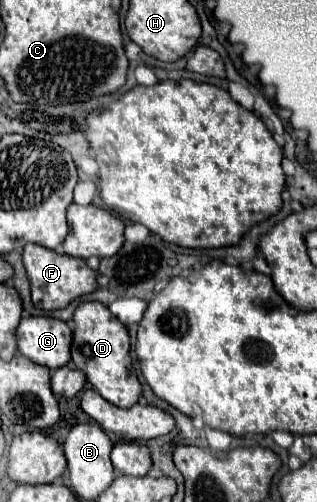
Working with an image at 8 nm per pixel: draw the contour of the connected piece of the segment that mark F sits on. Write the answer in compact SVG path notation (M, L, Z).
M36 243L24 245L22 253L24 269L30 279L30 293L32 293L32 303L34 307L42 311L54 311L54 309L64 309L70 301L78 299L80 295L92 293L96 289L96 271L88 269L84 259L76 259L52 249L46 249Z

